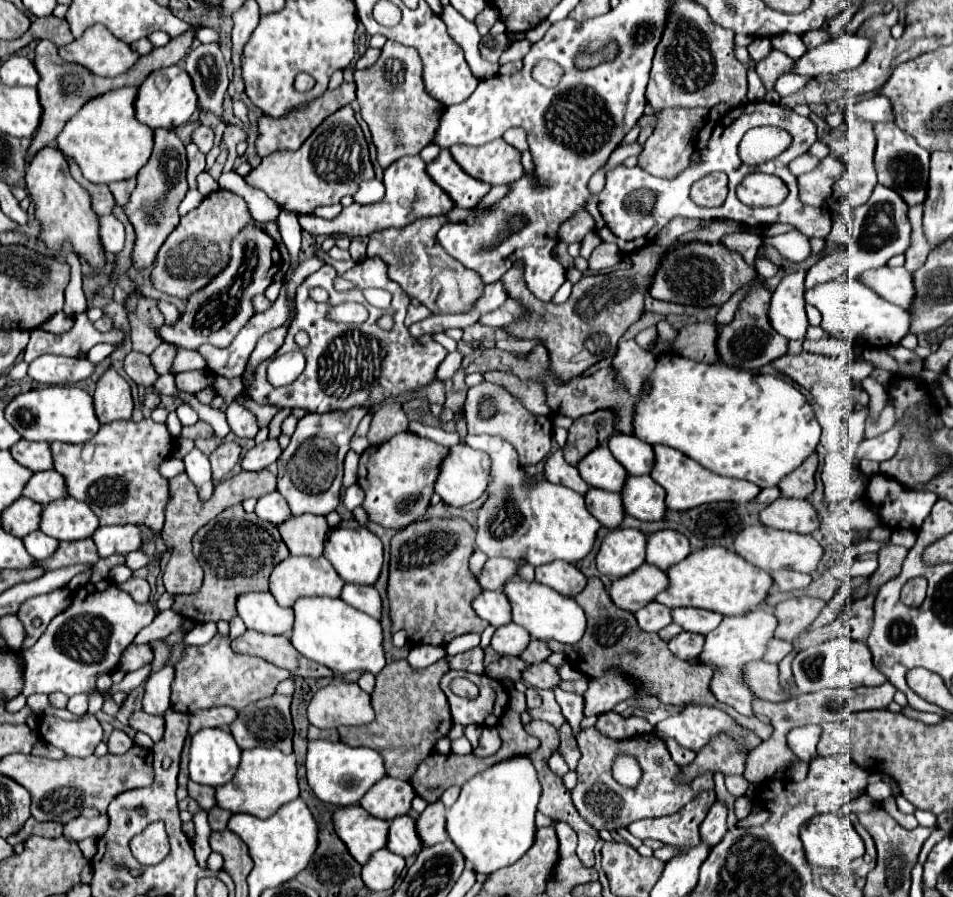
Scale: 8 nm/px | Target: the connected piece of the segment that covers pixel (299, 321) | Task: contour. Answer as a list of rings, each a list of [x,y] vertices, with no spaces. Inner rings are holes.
[[[366,258],[366,260],[358,262],[354,268],[344,272],[344,278],[356,282],[356,286],[358,286],[352,292],[332,290],[336,270],[330,264],[322,266],[314,274],[310,274],[304,280],[304,284],[300,284],[300,288],[296,290],[296,318],[290,324],[284,346],[278,350],[278,352],[296,350],[296,342],[294,342],[296,332],[300,332],[300,330],[308,332],[310,344],[304,348],[298,348],[306,356],[304,372],[300,374],[300,378],[294,384],[284,386],[284,388],[272,388],[268,384],[268,380],[264,380],[264,368],[268,362],[262,362],[252,372],[252,378],[248,384],[250,388],[244,390],[246,396],[258,404],[272,404],[278,408],[286,408],[286,406],[288,408],[306,408],[308,412],[322,414],[322,412],[330,412],[330,410],[348,410],[348,408],[364,406],[364,404],[368,404],[368,406],[382,404],[404,392],[412,392],[412,390],[418,390],[424,384],[428,384],[436,376],[436,368],[448,352],[438,342],[434,342],[434,338],[432,340],[416,340],[410,336],[408,328],[404,326],[404,316],[406,316],[410,298],[400,288],[400,284],[396,284],[388,278],[386,272],[388,270],[384,268],[384,262],[380,258]],[[314,286],[322,286],[330,294],[330,300],[326,304],[318,304],[318,302],[310,300],[308,290]],[[364,288],[388,290],[392,294],[392,304],[386,310],[370,306],[362,296]],[[348,300],[362,302],[368,308],[370,318],[360,326],[328,322],[326,320],[328,308],[334,302],[348,302]],[[384,314],[394,318],[392,330],[382,330],[378,326],[378,318]]]

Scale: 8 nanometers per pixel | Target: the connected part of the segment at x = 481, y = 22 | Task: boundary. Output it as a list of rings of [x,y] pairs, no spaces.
[[[486,6],[486,8],[476,16],[474,24],[476,24],[478,32],[484,36],[484,34],[488,34],[488,30],[492,28],[492,24],[498,22],[498,20],[500,20],[500,18],[498,18],[498,12],[496,12],[492,6]]]

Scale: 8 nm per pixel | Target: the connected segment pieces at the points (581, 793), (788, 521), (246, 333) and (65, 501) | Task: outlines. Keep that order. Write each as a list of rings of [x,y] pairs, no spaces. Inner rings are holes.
[[[594,726],[580,730],[578,734],[578,748],[580,748],[580,760],[576,766],[578,774],[578,784],[572,790],[572,800],[576,808],[584,808],[584,820],[594,826],[596,830],[608,828],[608,830],[618,830],[626,828],[628,824],[640,820],[640,818],[650,818],[650,816],[666,816],[678,812],[684,804],[688,804],[700,790],[714,790],[714,780],[712,776],[698,776],[692,784],[682,786],[674,782],[674,776],[680,772],[680,768],[674,764],[674,760],[668,756],[668,750],[664,748],[664,742],[656,738],[654,734],[640,734],[628,740],[610,740],[602,736]],[[628,752],[632,754],[642,770],[642,786],[636,790],[626,790],[622,788],[616,780],[610,776],[610,766],[616,754]]]
[[[778,498],[760,512],[760,522],[776,530],[792,530],[800,534],[812,534],[820,524],[816,510],[806,500]]]
[[[286,281],[283,282],[280,295],[274,304],[266,312],[254,314],[252,320],[242,328],[242,332],[234,338],[234,342],[228,348],[212,348],[210,344],[202,344],[198,352],[206,362],[206,370],[214,376],[224,378],[242,376],[258,338],[264,332],[270,332],[270,328],[284,324],[284,320],[288,318],[288,304],[284,297],[286,297]]]
[[[70,496],[52,500],[44,506],[40,516],[40,530],[56,540],[82,540],[90,538],[98,528],[96,514],[88,508],[88,504],[78,502]]]

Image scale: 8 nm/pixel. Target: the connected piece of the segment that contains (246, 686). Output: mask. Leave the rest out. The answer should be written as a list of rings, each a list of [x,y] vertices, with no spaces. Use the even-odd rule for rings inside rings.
[[[216,634],[204,646],[188,646],[182,658],[174,664],[174,676],[176,678],[172,684],[170,708],[188,714],[200,708],[214,708],[214,706],[232,706],[236,710],[242,710],[256,700],[272,696],[276,686],[290,674],[284,668],[276,668],[264,660],[232,652],[230,638]]]

